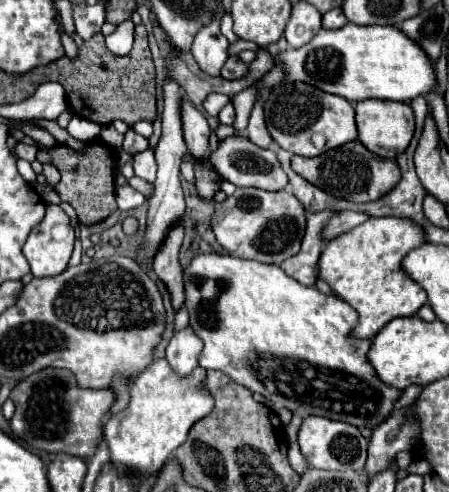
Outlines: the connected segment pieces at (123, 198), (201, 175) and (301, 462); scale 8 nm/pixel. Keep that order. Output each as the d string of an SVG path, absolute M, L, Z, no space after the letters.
M122 185L116 187L115 200L118 209L127 211L141 206L146 198L142 193L134 190L130 185Z
M194 162L194 168L196 168L196 188L198 188L198 194L200 194L202 198L212 200L212 194L214 194L216 190L220 190L220 186L218 186L218 182L212 180L208 162L204 162L204 164L202 164L202 162L200 162L200 164Z
M290 444L288 460L290 460L290 464L292 464L292 468L296 470L296 474L298 474L298 476L302 476L302 474L310 468L310 466L308 466L308 462L304 460L304 456L302 456L302 452L300 452L298 444Z

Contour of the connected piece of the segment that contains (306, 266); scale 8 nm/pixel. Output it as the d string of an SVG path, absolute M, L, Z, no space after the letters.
M316 212L308 216L308 226L306 226L306 234L302 240L302 248L296 256L284 260L280 264L280 268L292 276L294 280L298 280L304 286L314 286L316 282L316 266L318 266L318 258L320 258L320 250L322 250L322 226L328 222L328 218L334 212Z

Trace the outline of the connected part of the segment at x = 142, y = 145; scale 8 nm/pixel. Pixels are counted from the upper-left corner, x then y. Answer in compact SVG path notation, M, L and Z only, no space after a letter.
M132 128L124 134L126 138L124 138L124 144L122 144L122 148L128 152L128 154L138 154L138 152L142 152L142 150L146 150L148 148L148 140L144 138L144 136L140 136L140 134L136 134Z

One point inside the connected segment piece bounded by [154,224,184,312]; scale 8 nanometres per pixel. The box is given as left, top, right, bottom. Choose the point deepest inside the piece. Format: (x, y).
(166, 266)

